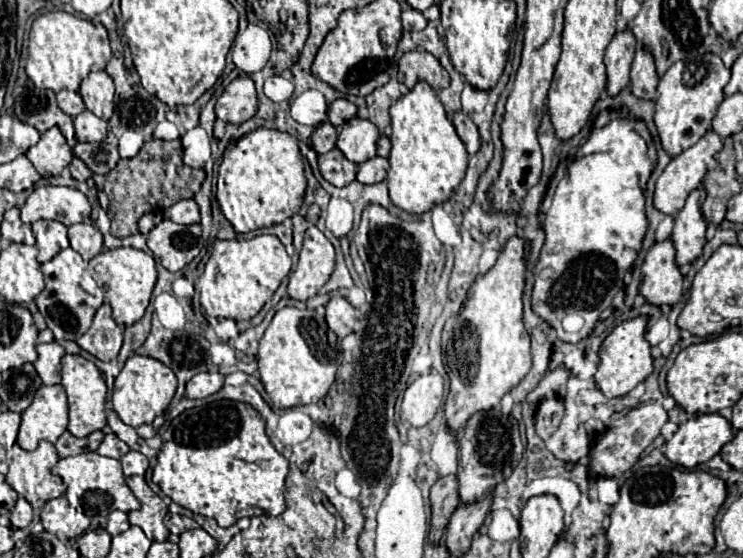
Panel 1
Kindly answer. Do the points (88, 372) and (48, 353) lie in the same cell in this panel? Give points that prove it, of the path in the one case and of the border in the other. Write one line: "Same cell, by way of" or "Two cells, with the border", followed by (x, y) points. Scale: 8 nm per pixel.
Two cells, with the border (60, 385), (62, 380), (61, 360), (63, 359), (63, 356), (65, 356), (66, 353)

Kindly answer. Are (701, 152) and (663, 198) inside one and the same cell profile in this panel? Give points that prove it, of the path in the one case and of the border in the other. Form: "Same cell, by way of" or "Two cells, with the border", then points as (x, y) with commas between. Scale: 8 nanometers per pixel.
Same cell, by way of (682, 175)

